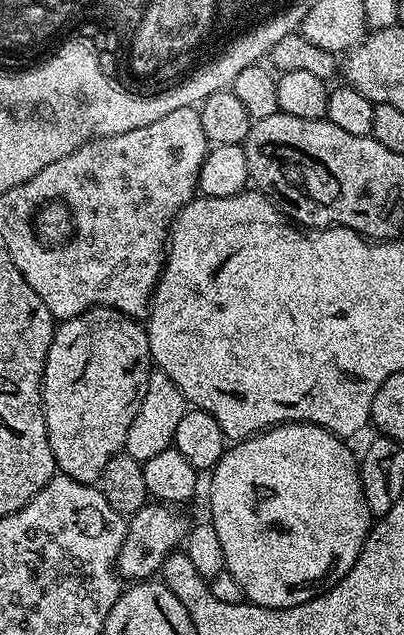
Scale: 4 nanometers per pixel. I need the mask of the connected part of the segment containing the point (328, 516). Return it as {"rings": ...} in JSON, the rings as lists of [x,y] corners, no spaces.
{"rings":[[[289,421],[286,425],[273,425],[270,429],[264,429],[255,434],[254,437],[245,437],[234,442],[235,445],[224,452],[223,457],[217,462],[214,469],[210,470],[209,477],[211,477],[211,517],[209,517],[209,524],[217,531],[217,539],[221,539],[221,551],[225,551],[225,569],[233,575],[233,579],[237,579],[237,583],[241,583],[241,591],[244,598],[252,605],[262,605],[264,609],[288,609],[294,605],[305,603],[309,599],[313,599],[318,593],[324,593],[326,589],[331,588],[349,571],[349,567],[353,567],[353,563],[359,558],[361,547],[367,542],[367,535],[371,532],[373,518],[369,507],[365,503],[365,495],[361,487],[361,479],[359,478],[359,462],[356,454],[351,454],[351,449],[346,440],[342,437],[335,436],[334,433],[327,429],[321,428],[319,425],[310,425],[308,421]]]}

